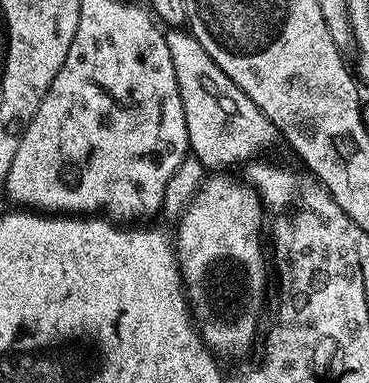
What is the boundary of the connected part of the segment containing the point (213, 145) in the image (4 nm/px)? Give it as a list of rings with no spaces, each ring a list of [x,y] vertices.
[[[174,27],[165,32],[169,55],[176,70],[178,90],[185,111],[191,154],[210,171],[257,156],[260,148],[277,140],[275,125],[256,103],[241,91],[187,30]]]

